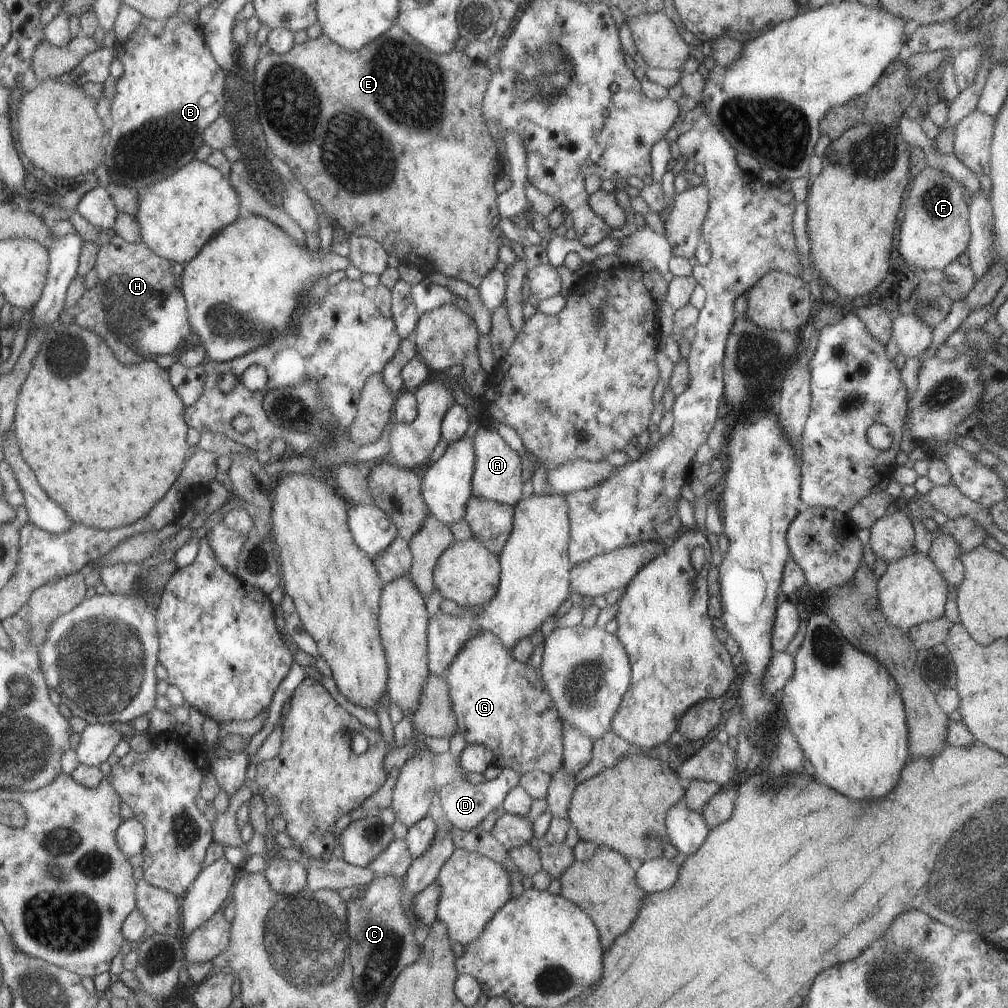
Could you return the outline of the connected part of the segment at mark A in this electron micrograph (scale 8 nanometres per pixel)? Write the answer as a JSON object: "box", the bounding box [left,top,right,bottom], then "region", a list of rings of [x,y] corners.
{"box":[472,423,522,506],"region":[[[479,423],[473,438],[476,462],[472,479],[473,494],[508,506],[515,506],[522,499],[522,460],[516,450],[488,424]]]}

